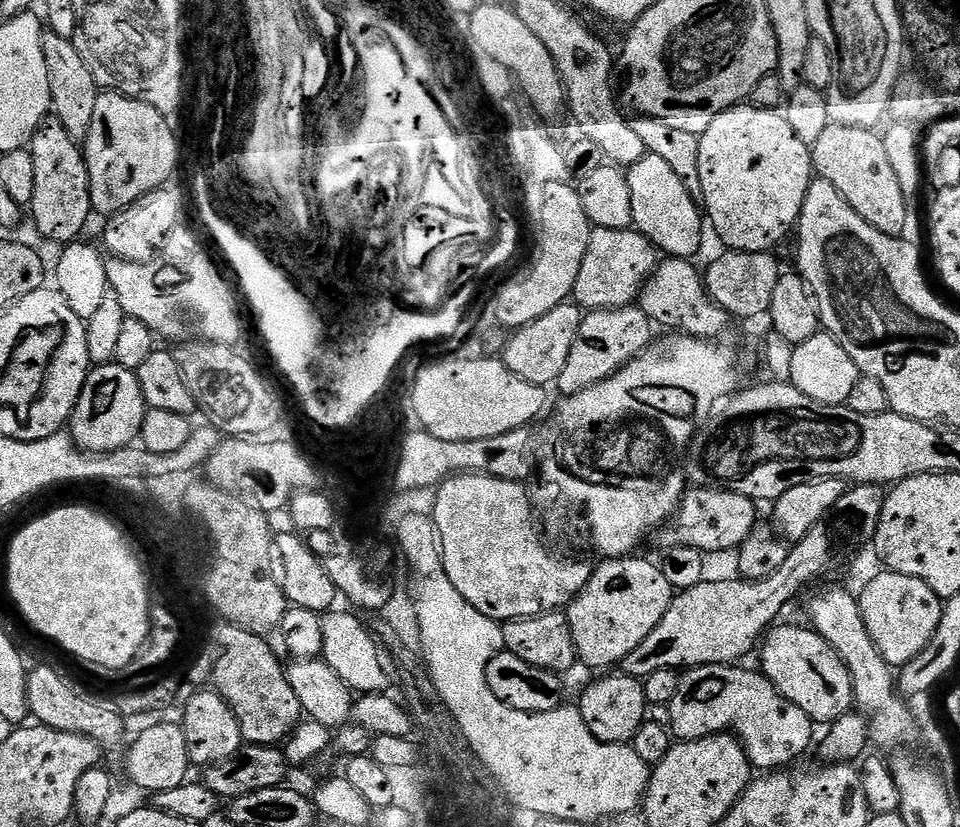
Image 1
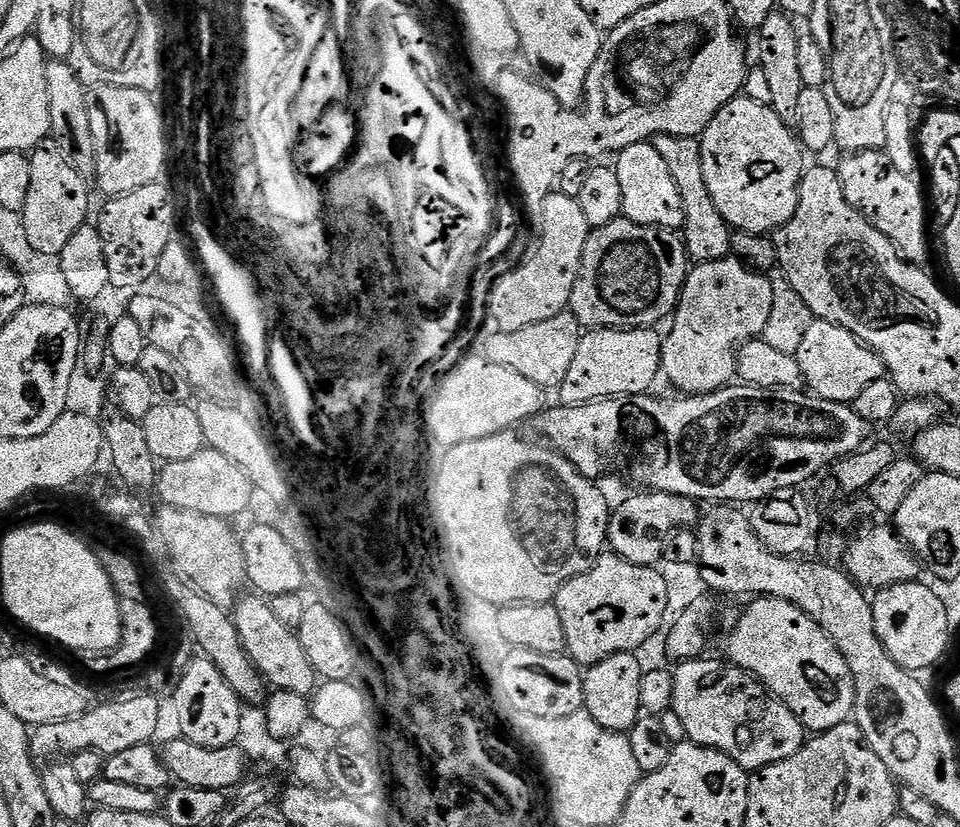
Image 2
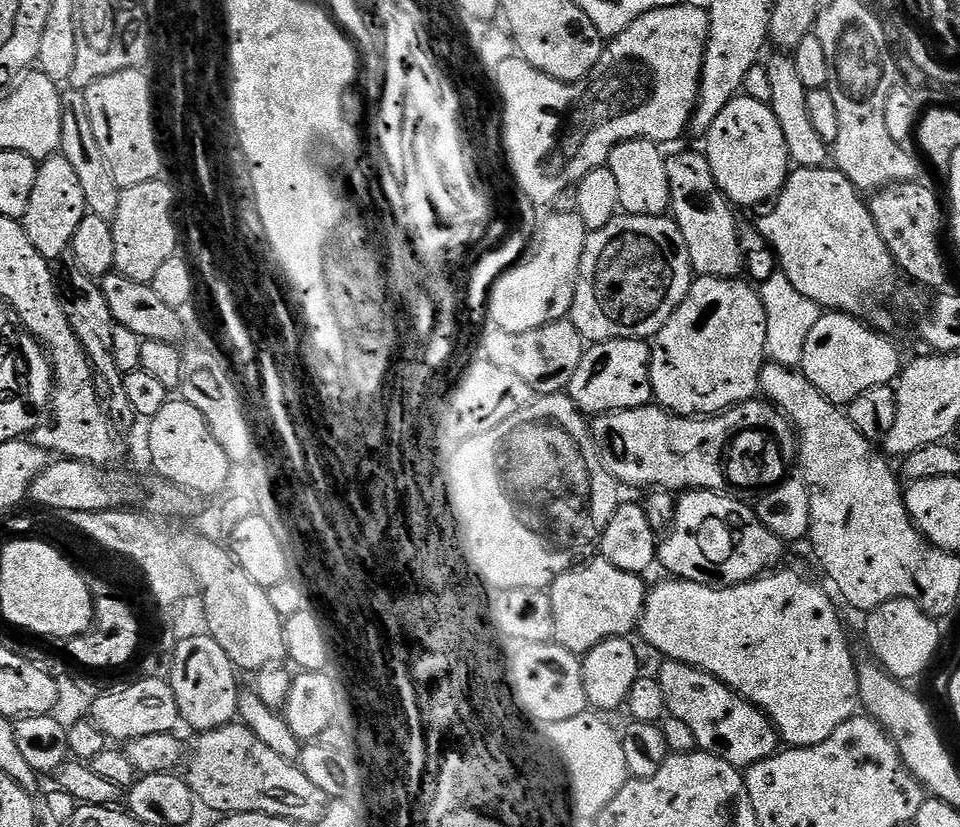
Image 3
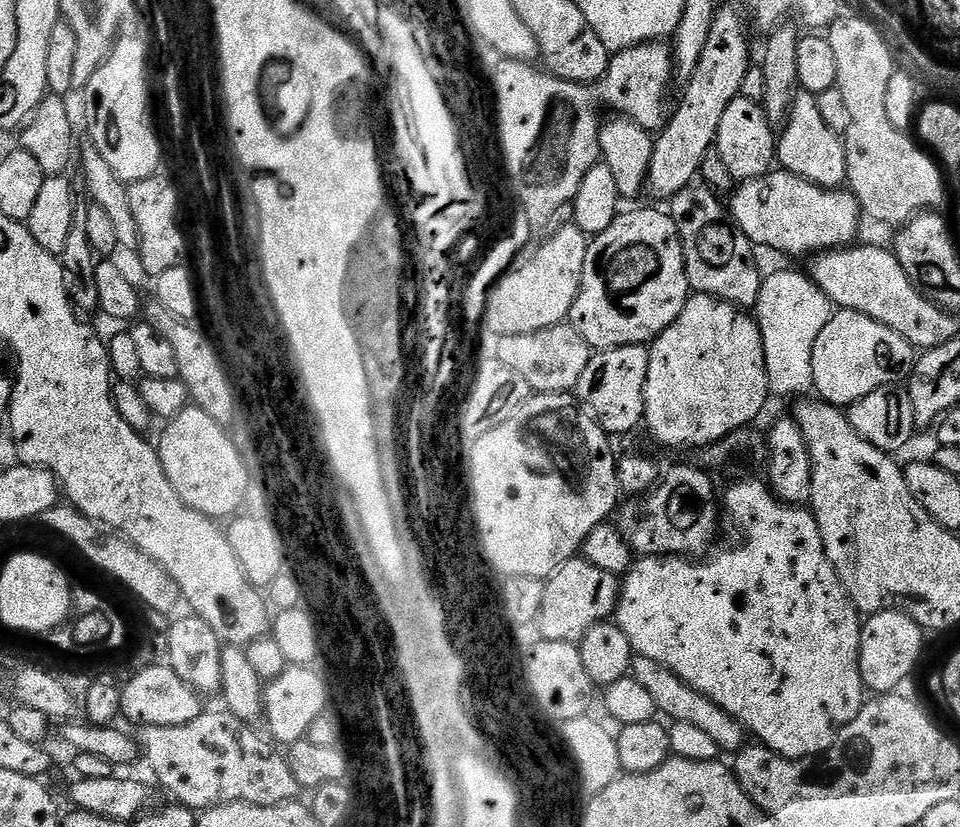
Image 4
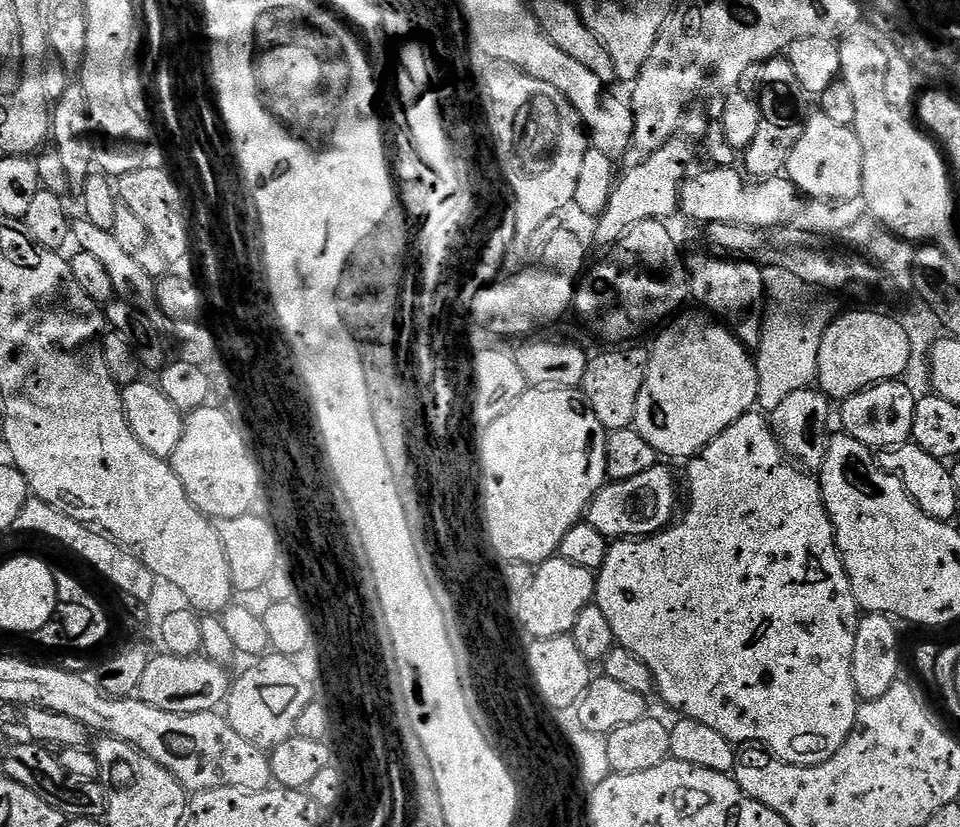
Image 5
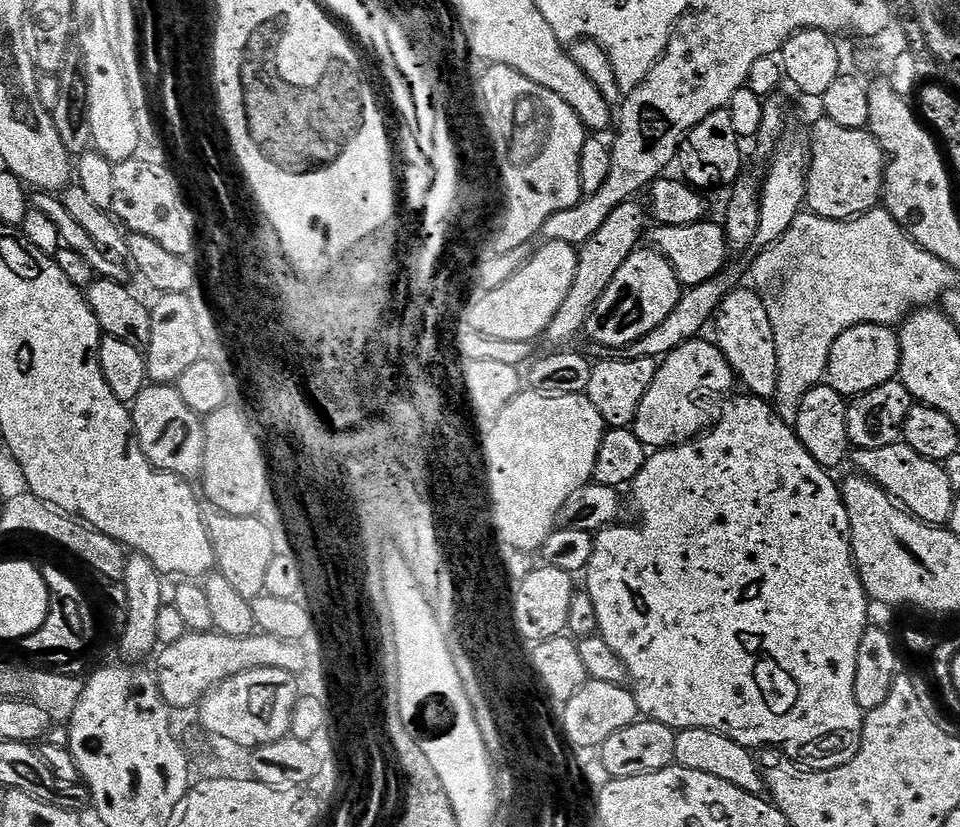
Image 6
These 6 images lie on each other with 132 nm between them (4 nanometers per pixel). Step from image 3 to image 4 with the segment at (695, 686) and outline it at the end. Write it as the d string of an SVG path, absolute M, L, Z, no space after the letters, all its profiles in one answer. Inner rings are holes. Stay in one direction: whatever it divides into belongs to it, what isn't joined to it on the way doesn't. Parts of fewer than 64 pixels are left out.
M633 655L630 675L654 697L654 706L661 717L669 716L669 721L686 722L689 726L701 728L709 738L718 742L721 753L735 754L745 747L743 726L733 716L726 714L722 706L710 702L710 698L698 694L689 684L682 682L682 678L678 678L678 674L674 674L665 664L654 662L654 658Z

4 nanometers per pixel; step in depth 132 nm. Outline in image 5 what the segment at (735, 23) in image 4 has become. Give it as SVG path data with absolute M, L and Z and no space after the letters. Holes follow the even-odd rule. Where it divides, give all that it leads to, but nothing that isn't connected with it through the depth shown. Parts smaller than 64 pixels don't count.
M693 106L680 117L680 128L662 146L662 150L656 150L650 154L646 162L642 162L634 168L627 169L617 179L612 187L610 202L606 202L606 210L595 221L596 240L605 246L611 246L624 237L634 226L638 226L647 220L667 221L668 216L676 216L680 207L680 185L689 175L688 167L692 159L698 156L698 145L708 133L710 117L700 109Z

